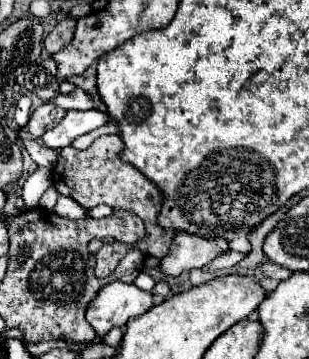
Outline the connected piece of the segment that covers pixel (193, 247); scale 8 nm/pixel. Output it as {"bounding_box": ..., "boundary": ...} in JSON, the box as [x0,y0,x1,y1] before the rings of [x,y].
{"bounding_box":[158,234,228,276],"boundary":[[[176,234],[170,250],[164,258],[160,258],[158,270],[164,276],[180,276],[186,270],[202,268],[208,264],[212,258],[216,258],[220,252],[228,250],[226,242],[222,238],[216,238],[214,242],[208,242],[206,238],[198,238],[192,234]]]}

